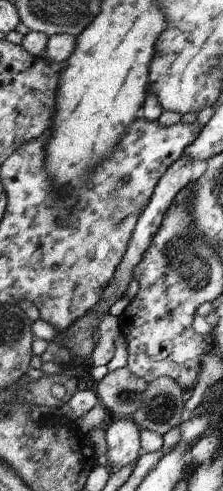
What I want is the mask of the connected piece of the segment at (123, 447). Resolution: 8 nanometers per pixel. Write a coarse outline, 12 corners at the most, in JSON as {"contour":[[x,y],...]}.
{"contour":[[110,418],[108,460],[117,472],[139,456],[140,427]]}

